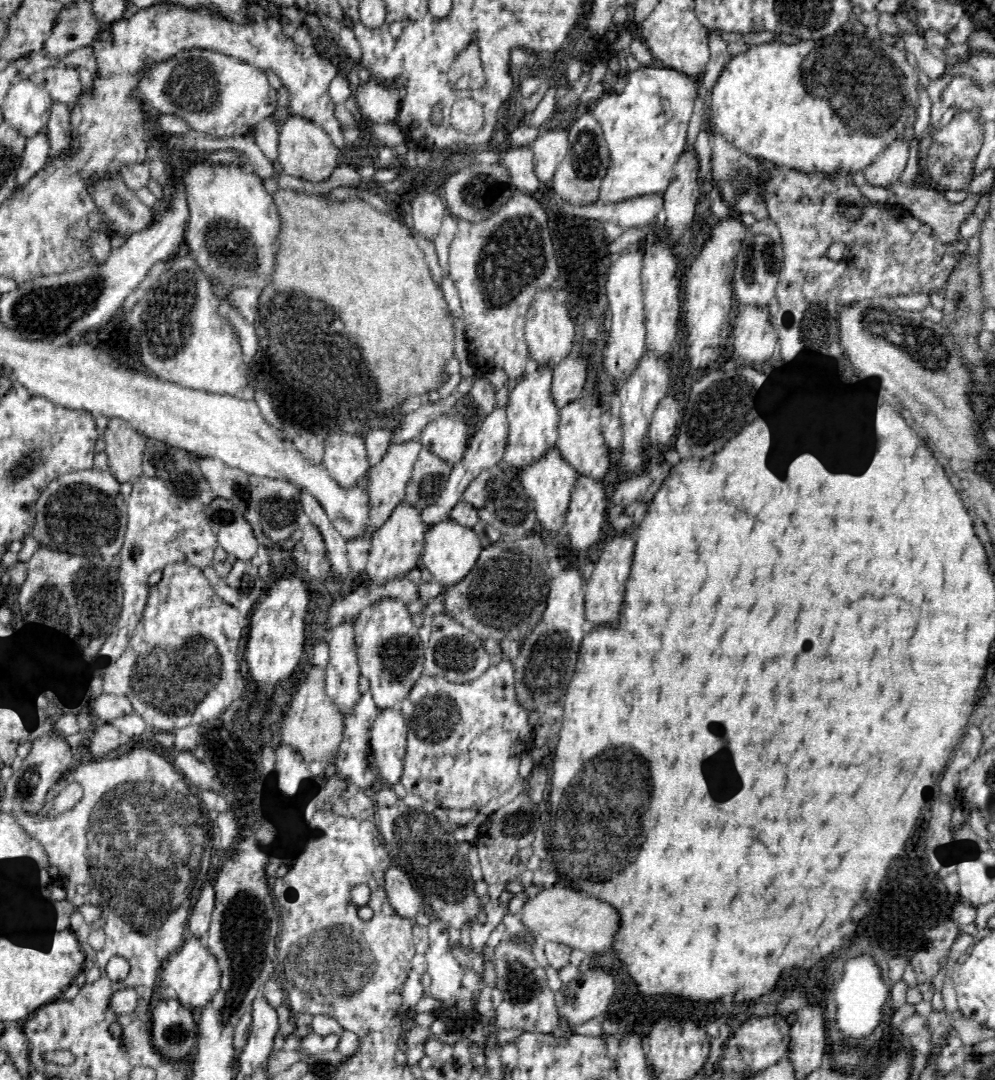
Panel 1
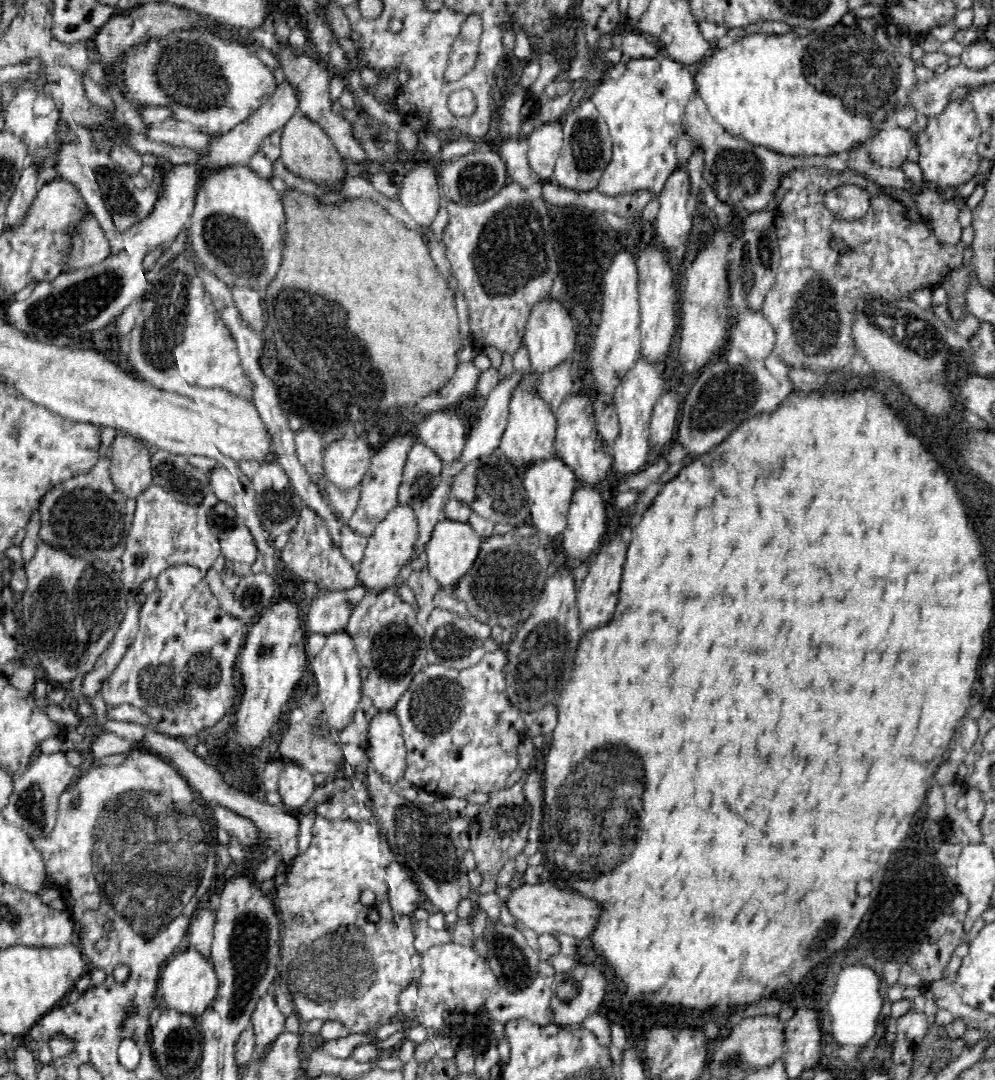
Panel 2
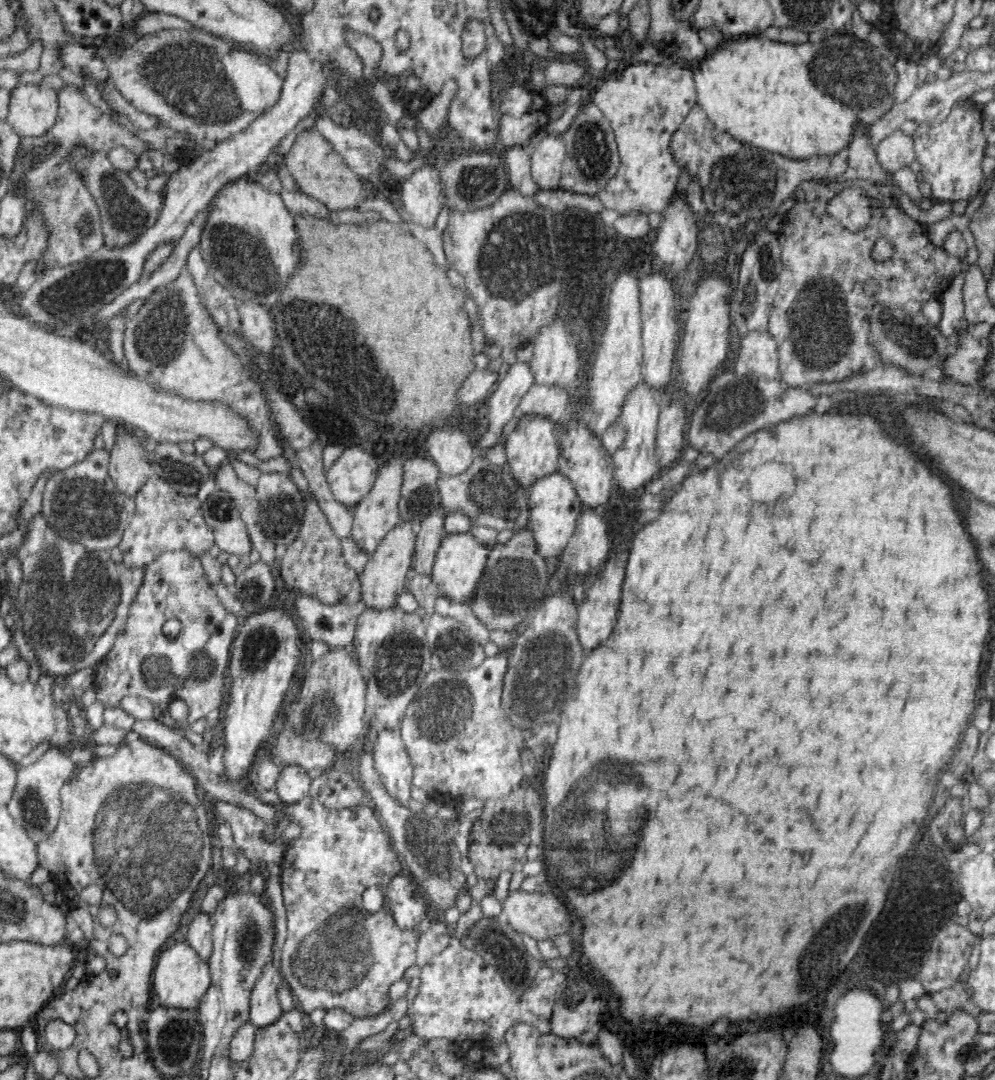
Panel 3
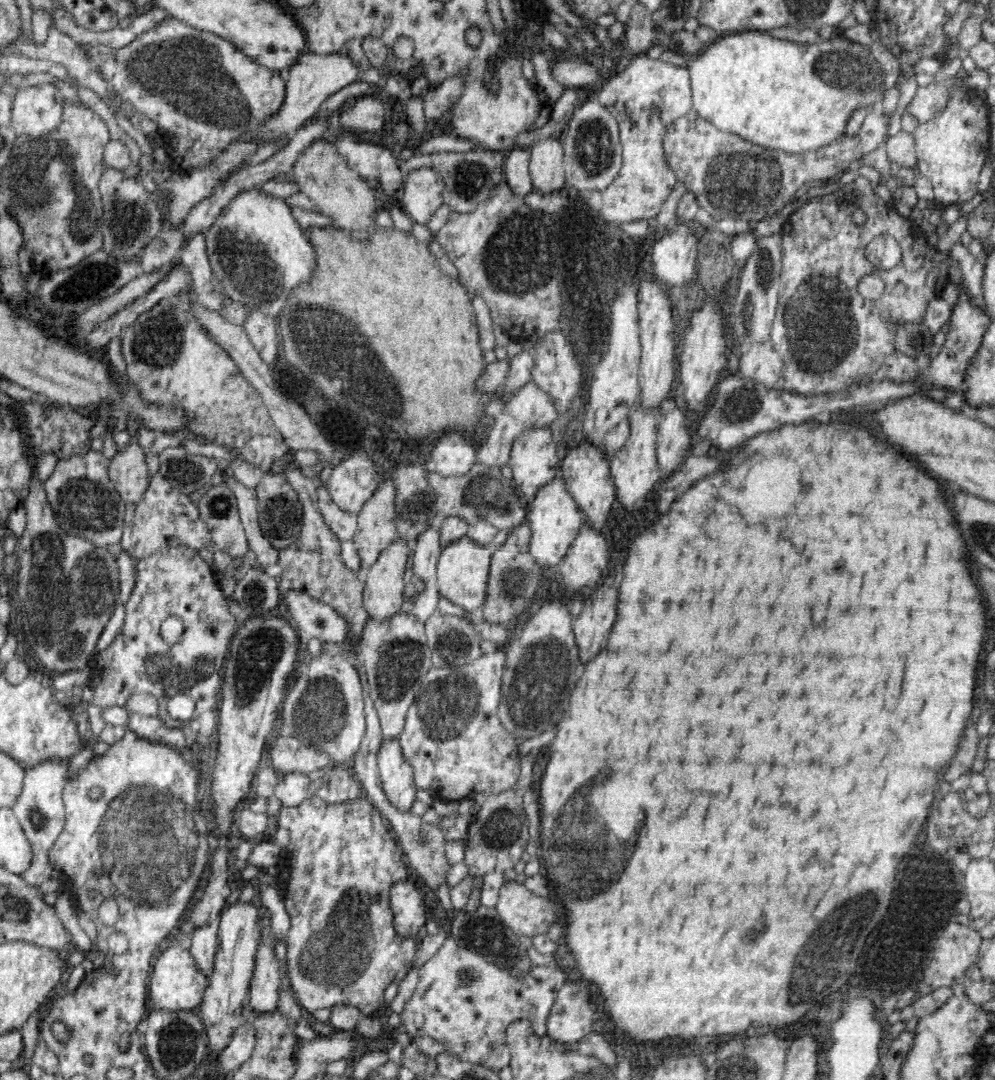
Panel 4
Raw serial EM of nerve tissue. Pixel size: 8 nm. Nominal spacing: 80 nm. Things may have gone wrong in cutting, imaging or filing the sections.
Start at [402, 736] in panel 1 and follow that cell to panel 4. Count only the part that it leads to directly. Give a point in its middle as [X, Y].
[397, 776]

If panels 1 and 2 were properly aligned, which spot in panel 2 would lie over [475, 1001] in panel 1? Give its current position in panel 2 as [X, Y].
[472, 993]

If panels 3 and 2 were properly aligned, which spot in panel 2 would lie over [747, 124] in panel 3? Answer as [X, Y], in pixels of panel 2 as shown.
[744, 116]

